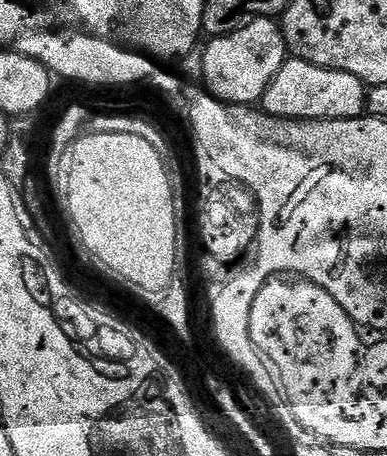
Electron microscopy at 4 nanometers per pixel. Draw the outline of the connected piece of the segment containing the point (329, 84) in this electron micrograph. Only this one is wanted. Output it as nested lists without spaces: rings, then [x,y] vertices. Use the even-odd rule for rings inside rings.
[[[290,57],[279,68],[275,80],[261,98],[260,109],[272,118],[290,120],[328,120],[331,118],[359,118],[367,110],[367,87],[351,72],[319,68],[302,58]]]

